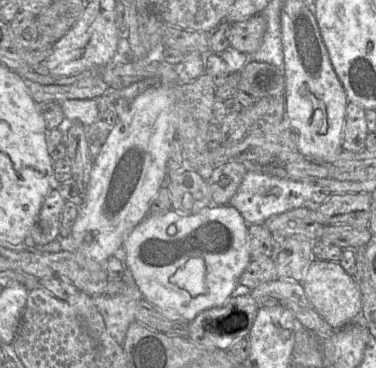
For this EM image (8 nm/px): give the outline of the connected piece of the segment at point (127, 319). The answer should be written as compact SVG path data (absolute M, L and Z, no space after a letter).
M127 268L124 280L127 287L120 295L114 297L90 295L103 318L107 331L120 345L125 339L129 325L135 322L137 304L144 300L140 289Z

